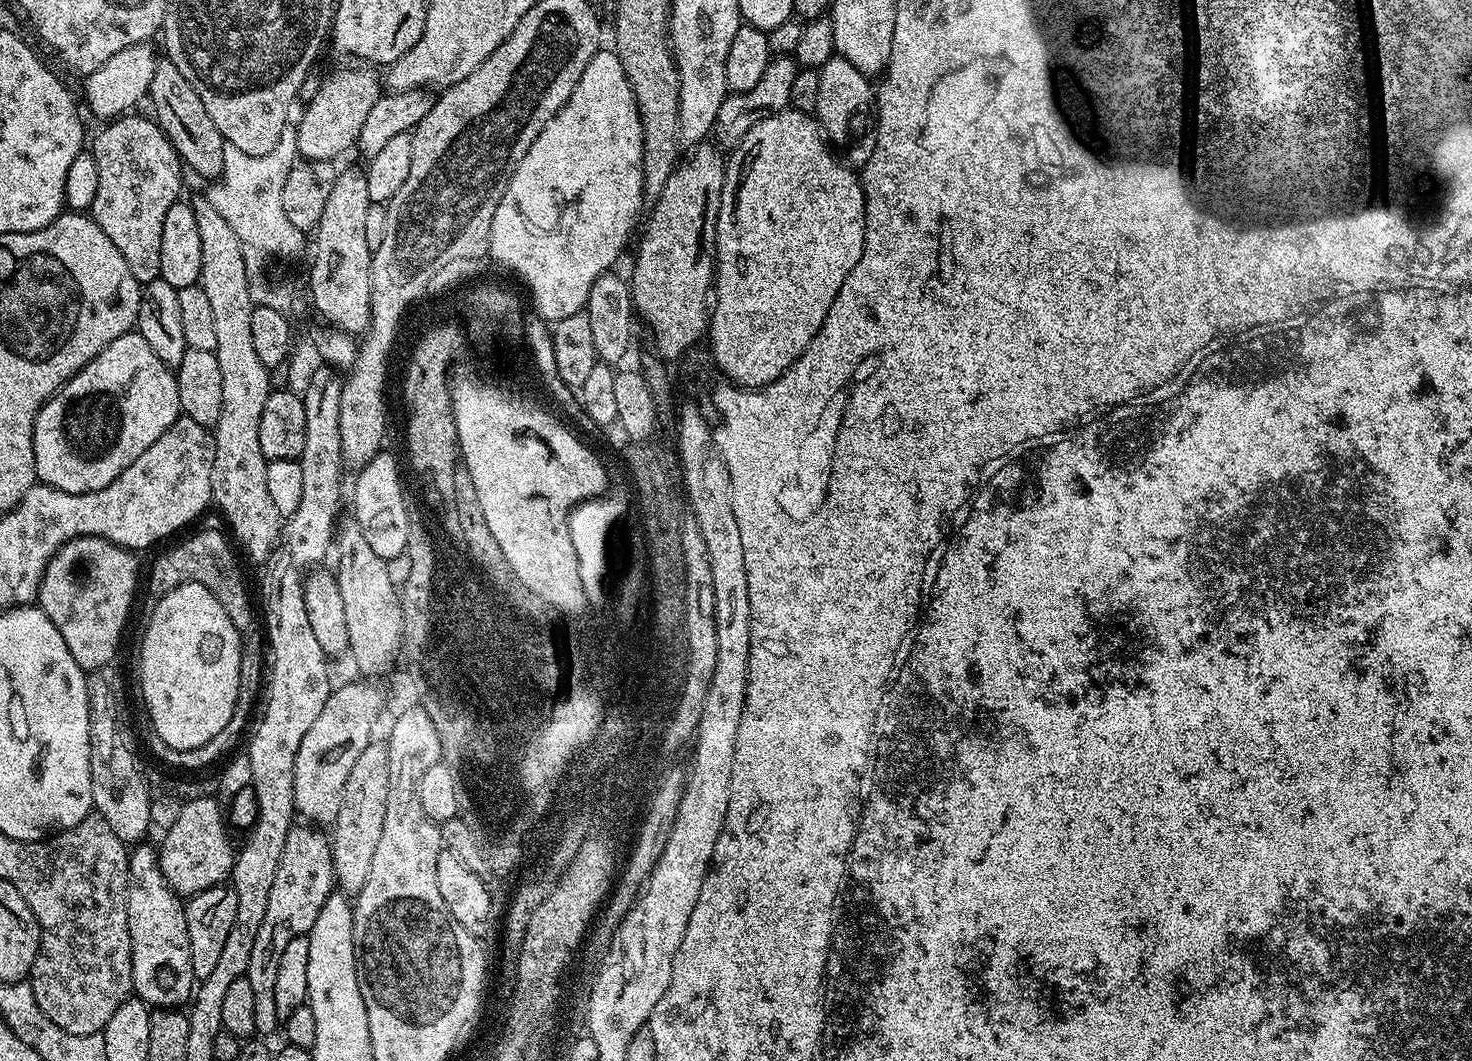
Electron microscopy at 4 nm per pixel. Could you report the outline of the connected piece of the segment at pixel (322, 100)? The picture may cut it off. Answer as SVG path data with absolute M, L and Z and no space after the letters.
M356 67L360 68L340 68L328 77L325 75L314 98L303 105L300 124L295 125L296 151L303 159L335 161L336 156L359 141L362 122L366 122L366 114L382 95L382 80L376 77L375 67Z

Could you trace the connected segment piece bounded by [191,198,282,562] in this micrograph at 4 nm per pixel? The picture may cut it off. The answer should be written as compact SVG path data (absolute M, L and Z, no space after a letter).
M207 198L191 201L194 219L198 221L198 234L202 238L202 270L199 285L206 294L214 313L214 331L218 337L216 357L222 370L222 414L218 414L218 422L214 429L214 447L212 450L212 469L210 470L210 490L212 504L220 507L222 515L228 519L232 527L231 535L236 535L235 543L244 547L244 552L252 560L267 561L268 555L276 547L282 531L282 518L278 510L274 510L274 502L270 498L270 490L266 487L266 470L268 461L262 454L262 446L258 446L258 422L262 422L262 406L266 406L266 398L270 391L268 376L270 370L262 366L258 354L254 351L254 342L250 331L250 314L254 307L250 298L250 286L246 274L246 262L242 258L242 246L238 242L238 234L227 224L226 218L210 206Z

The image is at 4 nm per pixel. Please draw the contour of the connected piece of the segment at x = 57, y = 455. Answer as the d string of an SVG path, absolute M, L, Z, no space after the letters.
M139 332L122 334L38 410L34 422L36 479L70 494L102 490L138 454L146 454L181 415L175 371L150 350Z

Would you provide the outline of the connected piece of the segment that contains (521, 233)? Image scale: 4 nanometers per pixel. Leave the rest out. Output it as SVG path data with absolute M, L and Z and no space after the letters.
M615 51L596 52L594 58L590 58L589 64L586 65L586 70L582 70L582 78L578 78L578 86L574 86L574 94L570 94L566 106L562 106L562 110L558 110L558 114L554 114L554 118L550 118L550 122L546 122L542 134L538 134L538 138L534 138L534 142L530 146L530 150L526 150L522 162L518 162L510 182L506 186L506 194L502 194L502 202L498 206L498 210L494 210L494 222L490 222L488 250L491 259L493 261L496 259L502 267L517 272L524 279L525 286L532 291L532 300L536 303L537 310L549 322L570 318L570 314L581 311L585 307L594 280L613 267L611 264L619 258L620 251L627 246L628 235L631 234L636 219L638 219L637 224L641 219L640 208L645 207L643 161L644 135L642 134L640 111L636 105L634 90L626 76L626 70L622 68L622 62L616 57Z

